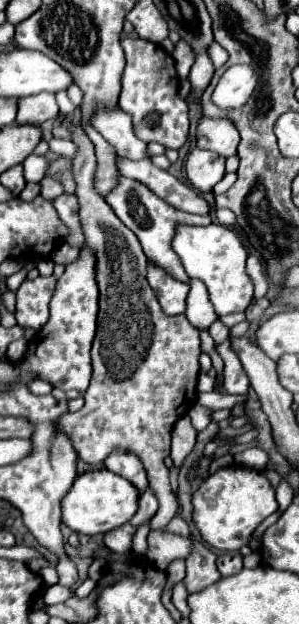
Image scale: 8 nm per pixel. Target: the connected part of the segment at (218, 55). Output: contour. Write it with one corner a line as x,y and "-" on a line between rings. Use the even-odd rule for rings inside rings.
213,42
211,46
209,47
209,56
215,66
215,68
224,65
228,58
229,55
225,49
222,49
217,42

